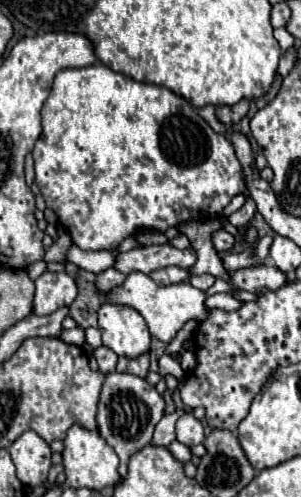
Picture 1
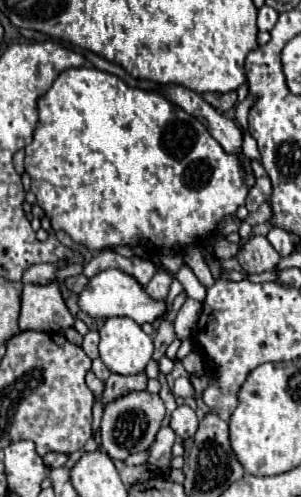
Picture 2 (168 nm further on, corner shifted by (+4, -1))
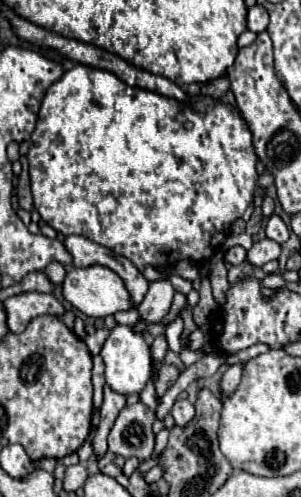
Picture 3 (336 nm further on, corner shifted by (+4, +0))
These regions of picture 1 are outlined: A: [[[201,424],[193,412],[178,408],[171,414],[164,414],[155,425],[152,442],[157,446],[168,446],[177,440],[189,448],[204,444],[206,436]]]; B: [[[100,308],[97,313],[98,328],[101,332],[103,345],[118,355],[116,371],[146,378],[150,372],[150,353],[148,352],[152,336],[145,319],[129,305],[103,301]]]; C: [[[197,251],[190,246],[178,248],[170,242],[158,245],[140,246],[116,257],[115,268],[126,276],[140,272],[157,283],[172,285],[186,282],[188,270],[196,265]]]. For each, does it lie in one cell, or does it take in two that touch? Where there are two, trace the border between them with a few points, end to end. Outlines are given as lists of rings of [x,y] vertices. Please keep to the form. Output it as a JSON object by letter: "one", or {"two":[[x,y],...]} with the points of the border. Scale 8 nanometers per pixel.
{"A":{"two":[[185,413],[175,422],[176,439]]},"B":{"two":[[147,352],[142,352],[133,357],[118,356]]},"C":{"two":[[187,270],[171,264],[156,268],[148,275]]}}

